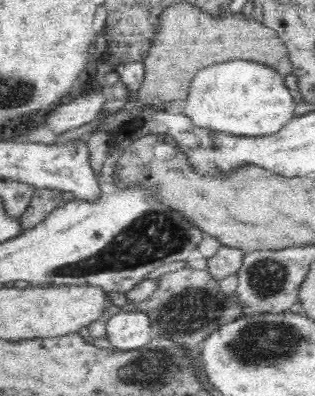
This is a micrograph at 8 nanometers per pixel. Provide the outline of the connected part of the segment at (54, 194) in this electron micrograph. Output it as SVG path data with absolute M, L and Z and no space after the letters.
M36 189L30 205L27 210L20 216L22 228L31 228L43 222L47 215L51 214L56 208L65 204L61 191L57 189Z

